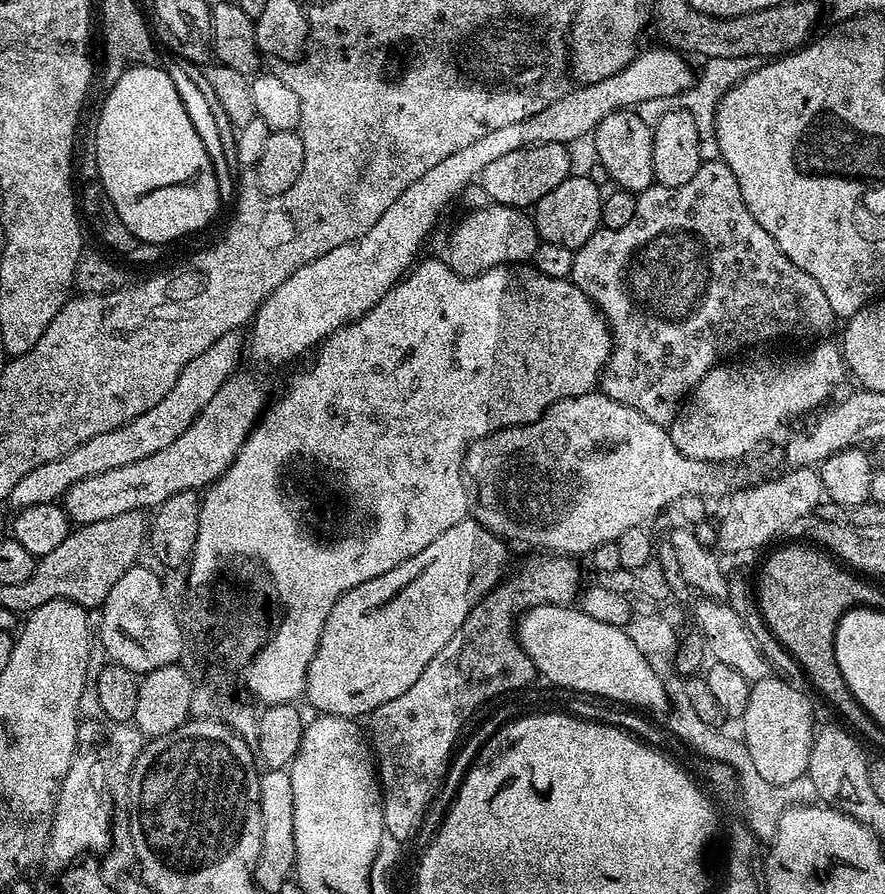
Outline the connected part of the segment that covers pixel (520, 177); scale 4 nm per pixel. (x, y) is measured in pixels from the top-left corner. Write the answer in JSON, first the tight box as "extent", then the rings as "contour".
{"extent":[478,144,573,210],"contour":[[[539,144],[513,150],[486,166],[478,177],[478,184],[484,187],[491,203],[521,210],[531,209],[546,194],[550,194],[554,186],[559,186],[565,178],[573,175],[572,156],[568,152],[571,151],[562,144]]]}

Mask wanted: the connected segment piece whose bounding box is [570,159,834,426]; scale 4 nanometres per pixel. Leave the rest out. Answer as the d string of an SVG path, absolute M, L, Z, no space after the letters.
M721 159L704 160L698 174L694 174L694 178L690 178L690 182L685 182L683 186L671 188L653 183L652 187L639 193L636 197L634 218L630 218L630 222L626 222L622 230L610 230L601 226L581 248L575 249L570 279L604 316L612 335L612 353L606 362L604 373L600 376L599 391L614 398L614 402L622 402L638 410L638 414L650 418L650 422L665 426L671 425L688 393L698 386L698 382L702 382L708 371L740 354L735 352L740 352L751 344L760 344L763 340L780 340L783 336L820 336L823 332L830 331L834 323L830 302L826 294L822 294L822 286L818 286L818 282L814 282L814 278L810 278L806 270L794 266L794 262L790 262L790 258L782 254L778 242L774 242L774 238L770 238L770 234L766 234L766 230L758 226L754 214L750 214L742 198L742 190L738 190L738 178L734 178L730 166L726 166Z

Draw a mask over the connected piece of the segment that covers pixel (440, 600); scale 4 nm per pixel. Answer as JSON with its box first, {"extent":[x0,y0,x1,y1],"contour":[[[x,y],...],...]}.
{"extent":[304,518,509,718],"contour":[[[469,518],[458,522],[458,526],[450,526],[450,530],[444,531],[443,534],[438,534],[438,538],[434,538],[434,542],[430,542],[430,546],[426,546],[426,550],[418,550],[418,554],[414,554],[414,558],[406,558],[406,562],[394,566],[394,570],[386,570],[386,574],[378,574],[378,578],[370,578],[370,582],[362,582],[351,588],[346,594],[342,594],[342,598],[338,598],[338,602],[334,602],[330,614],[326,614],[326,626],[322,626],[320,641],[314,650],[314,656],[310,658],[304,687],[306,700],[317,708],[315,710],[317,713],[325,716],[364,718],[378,706],[390,702],[390,698],[398,698],[398,694],[406,694],[406,690],[410,690],[410,686],[414,686],[414,682],[418,682],[422,670],[426,670],[426,666],[430,666],[430,658],[434,658],[434,654],[438,654],[438,650],[442,650],[442,646],[446,646],[446,642],[450,642],[450,638],[454,638],[454,634],[458,634],[458,626],[462,626],[462,622],[466,622],[470,610],[476,603],[486,594],[493,592],[496,585],[505,579],[506,573],[509,571],[508,548],[509,545],[503,538],[486,530],[486,526],[482,526],[475,518]]]}

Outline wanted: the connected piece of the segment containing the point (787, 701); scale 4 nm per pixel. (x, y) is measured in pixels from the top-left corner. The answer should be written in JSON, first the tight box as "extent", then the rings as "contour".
{"extent":[742,674,812,784],"contour":[[[769,674],[755,681],[742,717],[742,739],[749,747],[755,769],[768,782],[783,784],[807,773],[812,753],[812,704],[801,689],[790,686],[779,675]]]}

